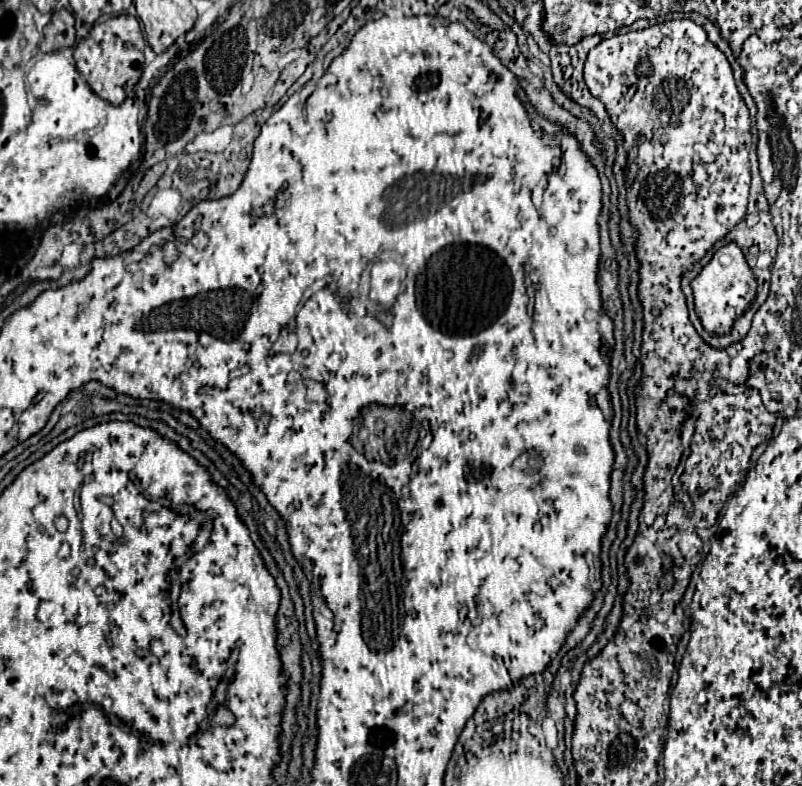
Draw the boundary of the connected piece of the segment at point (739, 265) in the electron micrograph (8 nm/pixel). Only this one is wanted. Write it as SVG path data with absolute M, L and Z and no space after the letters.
M731 242L715 252L711 262L701 270L701 274L691 282L691 286L693 286L693 294L695 294L697 314L703 322L703 326L709 332L725 334L731 330L735 318L739 314L743 314L743 310L747 310L747 306L755 298L757 282L755 282L755 276L745 262L743 252L739 250L739 246L735 246Z

